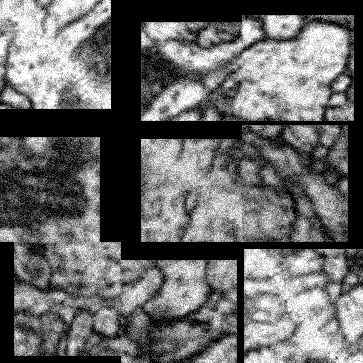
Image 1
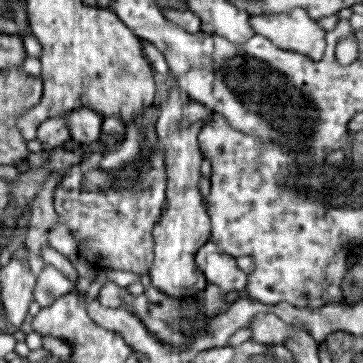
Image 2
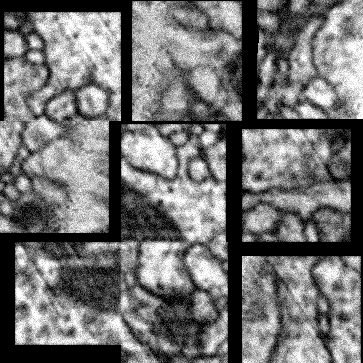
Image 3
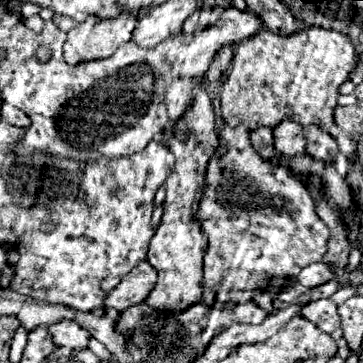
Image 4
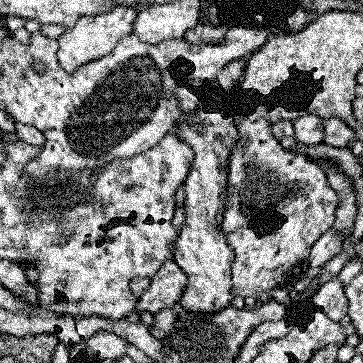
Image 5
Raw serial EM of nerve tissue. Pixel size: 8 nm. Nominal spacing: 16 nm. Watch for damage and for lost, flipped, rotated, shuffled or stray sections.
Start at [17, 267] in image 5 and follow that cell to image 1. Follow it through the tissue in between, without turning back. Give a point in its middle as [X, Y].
[28, 267]

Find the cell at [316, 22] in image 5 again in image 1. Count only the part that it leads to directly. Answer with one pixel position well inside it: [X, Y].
[272, 79]

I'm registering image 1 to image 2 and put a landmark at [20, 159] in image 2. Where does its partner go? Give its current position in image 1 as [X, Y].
[333, 169]

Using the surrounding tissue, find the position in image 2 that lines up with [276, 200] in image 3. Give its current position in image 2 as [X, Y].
[289, 315]

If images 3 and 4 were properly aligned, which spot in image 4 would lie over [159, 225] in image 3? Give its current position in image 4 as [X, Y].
[79, 107]

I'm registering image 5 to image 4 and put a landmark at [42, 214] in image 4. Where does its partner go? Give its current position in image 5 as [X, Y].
[53, 229]

